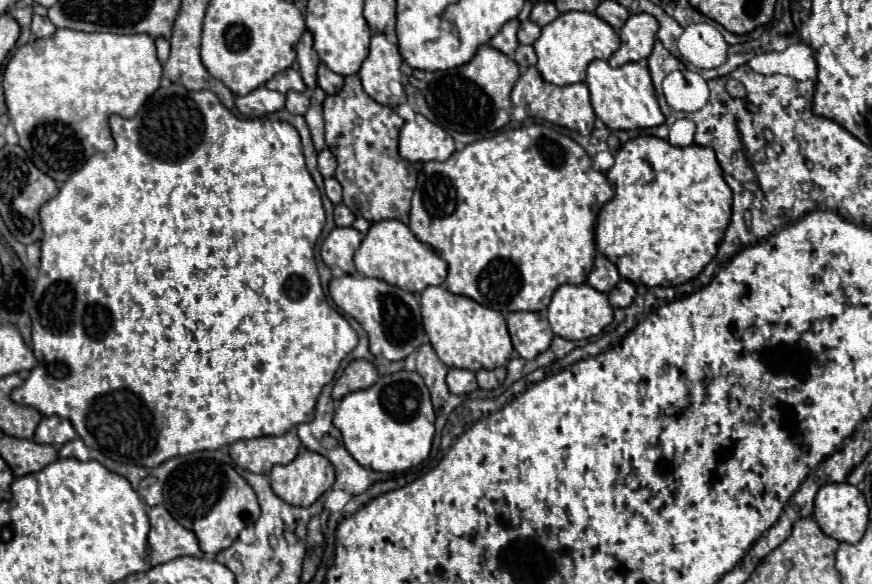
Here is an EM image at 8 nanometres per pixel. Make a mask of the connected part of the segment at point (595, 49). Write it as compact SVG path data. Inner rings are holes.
M567 11L541 29L541 37L533 43L533 47L539 57L537 69L543 79L553 85L571 85L585 81L585 71L591 61L607 61L613 55L613 51L619 47L619 35L595 13Z

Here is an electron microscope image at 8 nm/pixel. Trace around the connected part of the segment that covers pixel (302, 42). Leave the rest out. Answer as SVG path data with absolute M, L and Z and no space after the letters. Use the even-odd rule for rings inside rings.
M305 31L303 37L297 43L297 63L301 67L303 81L307 83L309 89L313 89L317 85L315 71L317 71L317 65L319 65L319 55L313 49L313 35L311 35L311 31Z

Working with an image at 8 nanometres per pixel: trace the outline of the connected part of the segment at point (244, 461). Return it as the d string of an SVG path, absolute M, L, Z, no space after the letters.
M287 431L277 437L257 437L247 441L237 441L229 445L231 459L241 469L251 473L269 473L273 465L285 465L295 459L301 441L295 431Z

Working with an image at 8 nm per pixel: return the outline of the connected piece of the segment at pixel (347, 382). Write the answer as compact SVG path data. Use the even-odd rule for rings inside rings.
M355 359L343 369L341 377L335 381L333 399L339 401L347 393L353 393L353 391L359 391L359 389L367 389L377 381L377 377L379 377L379 371L371 361Z

